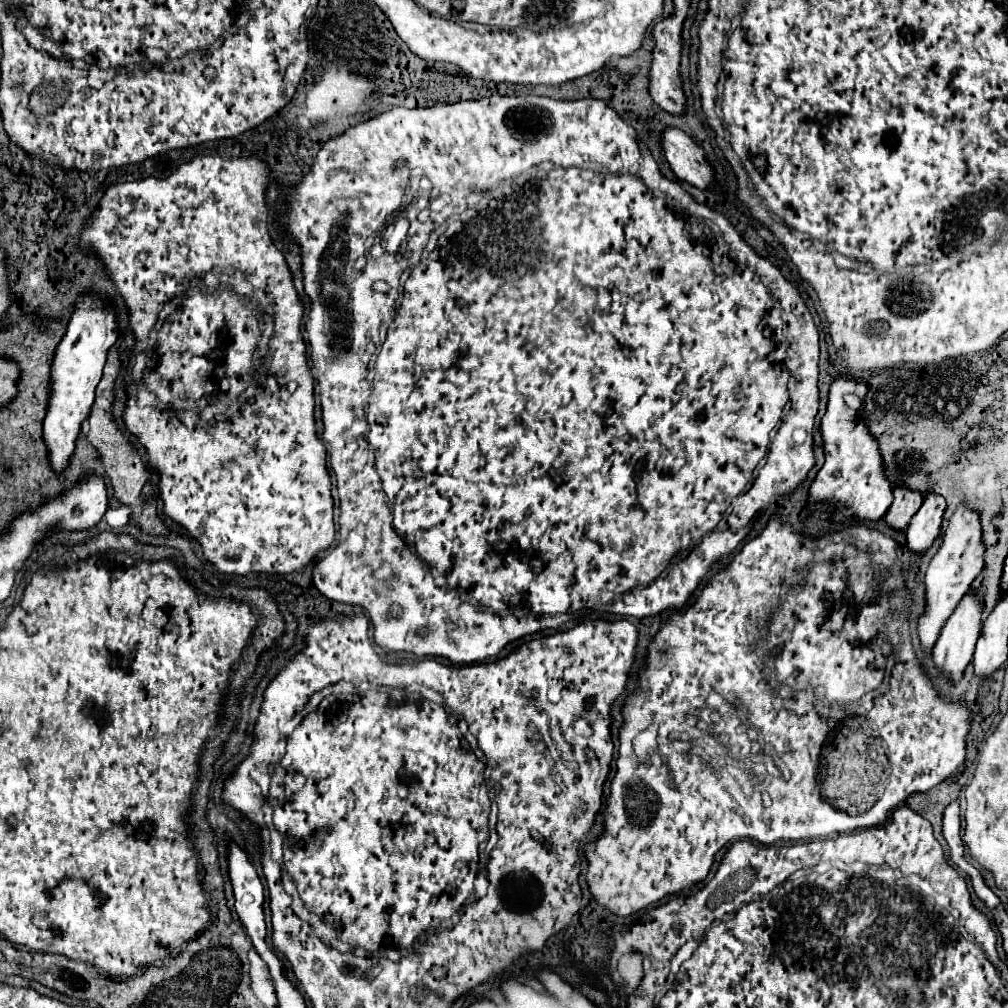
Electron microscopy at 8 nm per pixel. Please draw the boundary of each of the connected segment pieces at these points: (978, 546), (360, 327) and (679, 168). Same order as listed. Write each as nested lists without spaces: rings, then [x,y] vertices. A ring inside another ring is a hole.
[[[960,506],[956,514],[950,518],[948,530],[944,534],[944,542],[938,550],[938,554],[930,560],[930,566],[926,570],[924,586],[926,586],[926,604],[924,612],[918,618],[918,636],[924,654],[930,654],[946,620],[952,616],[964,594],[968,592],[972,580],[978,576],[978,572],[984,568],[984,546],[980,542],[980,520],[978,514],[968,510],[966,506]]]
[[[494,94],[494,96],[490,96],[490,98],[484,98],[484,100],[468,100],[468,102],[456,102],[456,104],[436,104],[436,106],[430,106],[430,108],[414,108],[414,110],[408,110],[408,108],[392,108],[392,110],[388,110],[388,112],[384,112],[384,114],[380,114],[380,116],[376,116],[376,118],[372,118],[372,120],[368,120],[368,122],[362,122],[362,124],[356,124],[356,126],[352,126],[352,128],[348,128],[348,130],[346,130],[346,132],[344,132],[344,134],[340,134],[340,136],[336,136],[336,138],[330,138],[330,140],[328,140],[328,142],[326,142],[326,144],[324,144],[324,146],[322,146],[322,148],[320,148],[320,152],[318,152],[318,156],[316,156],[316,160],[314,160],[314,166],[312,166],[312,170],[310,170],[310,172],[308,172],[308,174],[306,174],[306,176],[304,176],[304,178],[302,178],[302,182],[300,182],[300,184],[298,184],[298,186],[296,186],[296,188],[294,188],[294,190],[292,190],[292,192],[290,192],[290,198],[288,198],[288,200],[286,200],[286,202],[282,202],[282,204],[278,204],[278,206],[276,206],[276,210],[278,210],[278,214],[280,214],[280,218],[278,218],[278,224],[280,224],[280,226],[286,226],[286,230],[288,230],[288,234],[290,234],[290,236],[292,236],[292,238],[294,238],[294,242],[296,242],[296,244],[298,244],[298,246],[300,246],[300,248],[302,248],[302,274],[304,274],[304,288],[306,288],[306,294],[308,294],[308,296],[310,296],[310,300],[312,300],[312,308],[310,308],[310,312],[308,312],[308,320],[306,320],[306,330],[308,330],[308,340],[310,340],[310,346],[312,346],[312,366],[314,366],[314,368],[318,368],[318,370],[320,370],[320,372],[318,372],[318,384],[320,384],[320,404],[322,404],[322,420],[324,420],[324,434],[322,434],[322,440],[324,440],[324,442],[326,442],[326,444],[328,444],[328,446],[330,446],[330,466],[332,466],[332,472],[334,472],[334,474],[336,474],[336,486],[338,486],[338,496],[340,496],[340,520],[338,520],[338,524],[340,524],[340,534],[338,534],[338,544],[336,544],[336,546],[334,546],[334,548],[332,548],[332,550],[330,550],[330,552],[328,552],[328,556],[324,556],[324,558],[320,558],[320,560],[318,560],[318,564],[316,564],[316,566],[314,566],[314,584],[316,584],[316,588],[318,588],[318,590],[320,590],[320,592],[322,592],[322,594],[324,594],[324,596],[326,596],[326,598],[332,598],[332,600],[336,600],[336,602],[344,602],[344,604],[356,604],[356,606],[362,606],[362,608],[364,608],[364,610],[366,610],[366,614],[368,614],[368,616],[370,616],[370,620],[372,620],[372,624],[374,624],[374,642],[376,642],[376,644],[378,644],[378,646],[382,646],[382,648],[384,648],[384,650],[386,650],[386,652],[398,652],[398,650],[408,650],[408,652],[414,652],[414,654],[416,654],[416,656],[420,656],[420,658],[422,658],[422,656],[444,656],[444,658],[448,658],[448,660],[452,660],[452,662],[456,662],[456,664],[462,664],[462,662],[464,662],[464,664],[470,664],[470,662],[482,662],[482,660],[486,660],[486,658],[492,658],[492,656],[498,656],[498,654],[500,654],[500,650],[502,650],[502,648],[504,648],[504,646],[506,646],[506,644],[508,644],[508,642],[512,642],[512,640],[518,640],[518,638],[522,638],[522,636],[526,636],[526,634],[532,634],[532,632],[537,632],[537,631],[539,631],[539,630],[540,630],[540,629],[541,629],[541,627],[540,627],[540,621],[539,621],[539,619],[538,619],[538,618],[537,618],[537,617],[536,617],[536,616],[540,616],[540,614],[550,614],[550,616],[552,616],[552,614],[560,614],[560,612],[574,612],[574,610],[580,610],[580,608],[582,608],[582,606],[584,606],[584,608],[590,608],[590,606],[592,606],[592,608],[594,608],[594,610],[604,610],[604,612],[612,612],[612,614],[620,614],[620,616],[636,616],[636,618],[646,618],[646,616],[654,616],[654,614],[660,614],[660,612],[666,612],[666,610],[662,610],[662,606],[672,606],[672,608],[670,608],[670,610],[680,610],[680,608],[684,608],[684,606],[686,606],[686,602],[688,602],[688,600],[690,600],[690,596],[692,596],[692,594],[694,594],[694,590],[696,590],[696,588],[698,588],[698,586],[700,586],[700,582],[702,582],[702,578],[704,578],[704,576],[706,576],[706,574],[708,574],[708,572],[710,572],[710,570],[712,570],[712,566],[714,566],[714,564],[716,564],[716,562],[720,562],[720,560],[722,560],[722,558],[726,558],[726,556],[730,556],[730,554],[732,554],[732,552],[734,552],[734,550],[736,550],[736,546],[738,546],[738,544],[740,544],[740,542],[742,542],[742,540],[744,540],[744,538],[746,538],[746,536],[748,536],[748,532],[750,532],[750,522],[752,522],[752,518],[754,518],[754,516],[756,516],[756,514],[758,514],[758,512],[760,512],[760,510],[766,510],[766,508],[768,508],[768,506],[770,506],[770,504],[774,504],[774,502],[778,502],[778,500],[780,500],[780,498],[782,498],[782,496],[790,496],[790,494],[792,494],[792,492],[794,492],[794,490],[796,490],[796,488],[798,488],[798,486],[800,486],[800,484],[802,484],[802,482],[804,482],[804,480],[806,480],[806,474],[808,474],[808,472],[810,472],[810,468],[812,468],[812,466],[814,466],[814,454],[812,454],[812,428],[814,428],[814,418],[816,418],[816,412],[818,412],[818,402],[820,402],[820,398],[818,398],[818,386],[816,386],[816,384],[818,384],[818,352],[820,352],[820,348],[818,348],[818,330],[816,330],[816,324],[814,324],[814,320],[812,320],[812,316],[810,316],[810,312],[808,312],[808,308],[806,308],[806,304],[804,304],[804,300],[802,300],[802,298],[800,298],[800,296],[798,296],[798,292],[796,292],[796,288],[792,288],[792,286],[790,286],[790,284],[786,284],[786,280],[784,280],[784,278],[782,278],[782,276],[780,276],[780,274],[778,274],[778,276],[774,276],[774,280],[772,280],[772,282],[770,282],[770,286],[772,286],[772,290],[770,290],[770,292],[772,292],[772,296],[774,296],[774,302],[776,302],[776,306],[778,306],[778,310],[780,310],[780,314],[782,314],[782,318],[780,318],[780,314],[778,314],[778,310],[776,310],[776,308],[774,308],[774,302],[772,302],[772,298],[770,298],[770,292],[768,292],[768,290],[766,290],[766,286],[764,286],[764,284],[762,284],[762,282],[760,282],[760,278],[758,278],[758,274],[754,274],[754,272],[750,272],[750,270],[748,270],[748,268],[746,268],[746,264],[740,264],[740,262],[738,262],[738,260],[736,260],[736,258],[734,258],[734,252],[732,252],[732,246],[740,246],[740,244],[742,244],[742,238],[740,238],[740,234],[738,234],[738,232],[736,232],[736,230],[734,230],[734,228],[732,228],[732,226],[730,226],[730,222],[728,222],[728,220],[726,220],[726,218],[724,218],[724,216],[722,216],[722,214],[716,214],[716,212],[710,212],[710,210],[708,210],[708,208],[702,208],[702,204],[698,204],[698,202],[696,202],[696,200],[694,200],[694,198],[692,198],[692,196],[690,196],[690,194],[688,194],[688,192],[686,192],[686,190],[684,190],[684,188],[680,188],[680,186],[678,186],[678,184],[674,184],[674,182],[672,182],[672,180],[668,180],[668,178],[664,178],[664,176],[662,176],[662,174],[660,174],[660,170],[658,170],[658,164],[656,164],[656,162],[654,162],[654,158],[652,158],[652,156],[650,156],[650,152],[648,152],[648,148],[646,148],[646,146],[644,146],[644,144],[642,144],[642,142],[638,142],[638,140],[636,140],[636,132],[634,132],[634,128],[632,128],[632,126],[628,126],[628,124],[626,124],[626,122],[622,122],[622,120],[620,120],[620,118],[618,118],[618,116],[616,116],[616,112],[614,112],[614,110],[612,110],[612,108],[610,108],[610,106],[608,106],[608,104],[604,104],[604,102],[602,102],[602,100],[552,100],[552,98],[544,98],[544,96],[498,96],[498,94]],[[546,160],[550,160],[550,162],[554,162],[554,164],[552,164],[552,166],[546,166],[546,168],[544,168],[544,164],[542,164],[542,162],[546,162]],[[414,168],[422,168],[422,170],[424,170],[424,176],[426,176],[426,178],[428,178],[428,180],[430,180],[430,182],[432,182],[432,186],[434,186],[434,188],[438,188],[438,190],[440,190],[440,194],[448,194],[448,196],[450,196],[450,204],[448,204],[448,206],[444,206],[444,216],[450,216],[450,214],[462,214],[462,212],[464,212],[464,214],[462,214],[462,216],[460,216],[460,218],[464,218],[464,220],[458,220],[458,222],[454,222],[454,224],[452,224],[452,226],[450,226],[450,228],[448,228],[448,232],[446,232],[446,236],[442,236],[442,242],[440,242],[440,246],[438,246],[438,248],[434,248],[434,252],[432,252],[432,254],[430,254],[430,258],[428,258],[428,260],[426,260],[426,262],[424,262],[424,264],[420,264],[420,266],[418,266],[418,268],[414,268],[414,270],[412,270],[412,274],[410,274],[410,278],[408,278],[408,280],[406,280],[406,284],[404,284],[404,292],[402,292],[402,302],[400,302],[400,306],[398,306],[398,312],[396,312],[396,302],[398,302],[398,298],[400,298],[400,288],[398,288],[398,282],[396,282],[396,280],[384,280],[384,282],[388,282],[388,288],[386,288],[386,290],[380,290],[380,288],[378,288],[378,284],[376,284],[376,282],[382,282],[382,278],[372,278],[372,276],[370,276],[370,274],[368,274],[368,266],[370,266],[370,264],[362,264],[362,260],[364,260],[364,252],[366,252],[366,240],[368,240],[368,238],[370,238],[370,236],[372,236],[372,234],[374,234],[374,232],[378,232],[378,230],[380,230],[380,228],[382,228],[382,224],[384,224],[384,222],[386,222],[386,216],[390,216],[390,214],[392,214],[392,212],[394,212],[394,210],[396,210],[396,208],[398,208],[398,206],[400,206],[400,204],[402,204],[402,194],[404,194],[404,190],[406,190],[406,186],[408,186],[408,180],[410,180],[410,172],[412,172],[412,170],[414,170]],[[470,192],[478,192],[478,194],[480,194],[480,192],[484,192],[484,194],[480,194],[480,196],[478,196],[478,200],[476,200],[476,202],[474,202],[474,204],[470,204],[470,206],[468,206],[468,208],[466,208],[466,196],[468,196],[468,194],[470,194]],[[392,318],[394,318],[394,322],[392,322],[392,324],[390,324],[390,328],[388,328],[388,336],[386,336],[386,342],[384,342],[384,344],[382,344],[382,346],[380,346],[380,352],[378,352],[378,358],[376,358],[376,366],[374,366],[374,352],[376,352],[376,346],[378,346],[378,344],[380,344],[380,328],[382,328],[382,324],[386,324],[386,322],[390,322],[390,320],[392,320]],[[714,360],[718,360],[718,364],[722,364],[722,366],[718,366],[718,368],[714,368]],[[780,414],[782,414],[782,424],[780,424],[780,428],[778,428],[778,430],[776,430],[776,434],[774,434],[774,436],[772,436],[772,440],[770,440],[770,448],[768,448],[768,450],[766,450],[766,464],[764,464],[764,466],[762,466],[762,468],[760,468],[760,470],[758,470],[758,474],[756,474],[756,478],[754,478],[754,480],[752,480],[752,472],[754,472],[754,468],[756,468],[756,464],[758,464],[758,462],[760,462],[760,460],[762,460],[762,448],[766,448],[766,446],[768,446],[768,434],[770,434],[770,432],[772,432],[772,430],[774,430],[774,428],[776,428],[776,424],[778,424],[778,422],[780,422]],[[796,430],[802,430],[802,432],[804,432],[804,440],[796,440],[796,436],[794,436],[794,434],[796,434]],[[382,486],[384,486],[384,492],[386,492],[386,496],[388,496],[388,502],[390,502],[390,506],[392,506],[392,514],[394,514],[394,526],[392,526],[392,516],[390,516],[390,508],[388,508],[388,504],[386,504],[386,498],[384,498],[384,492],[382,492]],[[730,504],[732,504],[732,512],[730,512],[730,516],[728,516],[728,528],[726,528],[726,530],[722,530],[722,532],[714,532],[714,536],[706,536],[706,534],[708,534],[708,532],[712,532],[712,530],[714,530],[714,528],[716,528],[716,526],[718,526],[718,522],[720,522],[720,520],[722,520],[722,514],[724,514],[724,512],[726,512],[726,508],[728,508],[728,506],[730,506]],[[402,538],[404,538],[404,540],[406,540],[406,542],[408,542],[408,544],[410,544],[410,546],[414,546],[414,550],[416,550],[416,552],[418,552],[418,556],[420,556],[420,558],[422,558],[422,560],[426,560],[426,562],[428,562],[428,564],[430,564],[430,566],[432,566],[432,568],[434,568],[434,570],[438,570],[438,572],[440,572],[440,574],[442,574],[442,576],[444,576],[444,578],[446,578],[446,580],[448,580],[448,586],[450,586],[450,588],[448,588],[448,586],[436,586],[436,582],[434,582],[434,578],[432,578],[432,574],[430,574],[430,568],[428,568],[428,566],[426,566],[426,564],[424,564],[424,562],[422,562],[422,560],[420,560],[420,558],[418,558],[418,556],[416,556],[416,554],[414,554],[414,552],[412,552],[412,550],[410,550],[410,548],[408,548],[408,546],[406,546],[406,542],[404,542],[404,540],[402,540]],[[688,548],[692,548],[692,550],[690,550],[690,554],[688,554],[688,556],[686,556],[686,558],[682,558],[682,556],[684,556],[684,554],[682,554],[682,552],[686,552],[686,550],[688,550]],[[470,602],[476,602],[476,604],[480,604],[480,606],[484,606],[484,608],[490,608],[490,610],[494,610],[494,612],[486,612],[486,610],[482,610],[482,608],[476,608],[476,606],[472,606],[472,604],[470,604]],[[496,612],[518,612],[518,616],[524,616],[524,617],[518,617],[518,616],[516,616],[516,615],[514,615],[514,614],[511,614],[511,615],[510,615],[510,616],[500,616],[500,614],[496,614]]]
[[[666,126],[662,132],[662,150],[668,154],[668,164],[672,172],[696,188],[710,188],[714,182],[714,172],[704,156],[704,150],[682,130]]]

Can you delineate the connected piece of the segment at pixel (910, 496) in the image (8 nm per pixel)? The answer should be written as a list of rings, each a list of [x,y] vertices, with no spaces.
[[[894,488],[894,502],[886,514],[886,524],[898,532],[906,532],[912,516],[922,506],[922,496],[918,492],[906,492],[906,488]]]

